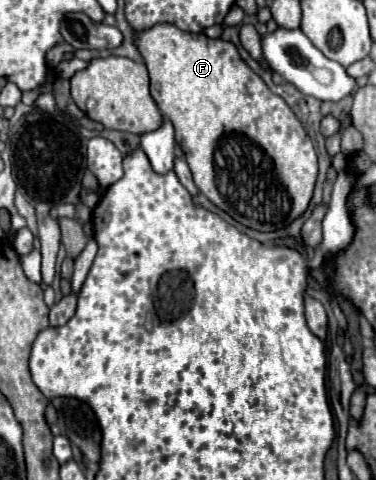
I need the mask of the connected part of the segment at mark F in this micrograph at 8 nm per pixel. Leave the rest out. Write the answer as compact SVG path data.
M157 23L149 29L143 31L133 31L133 43L137 47L137 51L141 53L141 57L145 59L149 77L151 77L151 97L157 103L159 111L163 115L167 115L167 119L171 119L173 127L175 127L175 141L179 143L181 151L185 153L185 159L191 167L193 173L193 181L195 185L223 211L227 211L235 221L257 229L257 231L275 231L281 229L283 225L289 225L293 219L297 219L309 205L311 195L313 195L313 187L315 187L315 179L317 179L317 153L313 149L311 139L307 137L301 121L297 119L297 115L291 111L291 107L275 93L271 93L271 89L265 85L265 81L239 57L237 47L229 41L223 39L209 39L203 33L187 33L181 31L179 27L171 25L171 23Z

